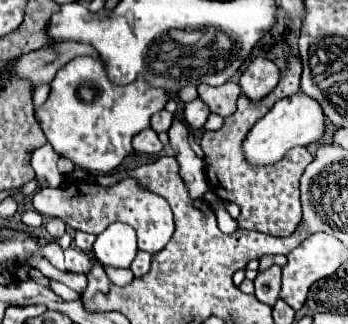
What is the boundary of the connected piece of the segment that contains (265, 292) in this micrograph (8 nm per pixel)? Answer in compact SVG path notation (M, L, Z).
M271 266L267 270L261 270L255 278L255 296L257 300L275 306L281 290L281 268Z

